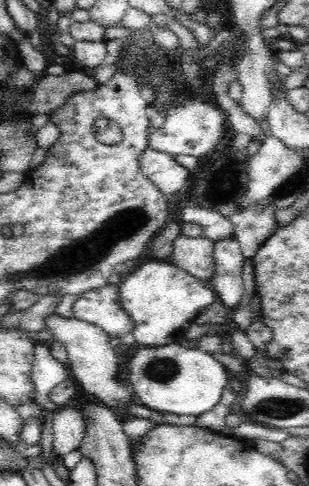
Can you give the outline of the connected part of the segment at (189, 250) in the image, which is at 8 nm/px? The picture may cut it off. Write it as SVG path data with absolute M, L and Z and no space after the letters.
M180 236L174 240L170 260L192 276L209 282L214 276L214 241L202 237Z

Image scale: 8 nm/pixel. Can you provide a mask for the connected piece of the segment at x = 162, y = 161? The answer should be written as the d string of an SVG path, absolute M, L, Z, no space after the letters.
M152 148L142 153L139 165L141 171L165 196L178 192L190 176L190 171L175 161L172 155Z

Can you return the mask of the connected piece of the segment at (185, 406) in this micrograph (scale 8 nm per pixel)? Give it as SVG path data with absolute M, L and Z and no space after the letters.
M170 343L161 347L140 347L128 362L128 380L141 404L161 413L186 414L198 416L214 408L221 400L223 390L233 381L228 379L224 365L216 361L202 349L184 347L180 343Z

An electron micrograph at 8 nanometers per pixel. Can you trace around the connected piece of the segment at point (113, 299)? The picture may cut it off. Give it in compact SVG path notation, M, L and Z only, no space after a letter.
M107 284L80 295L72 310L77 320L102 328L112 339L134 332L136 325L120 304L119 284Z

